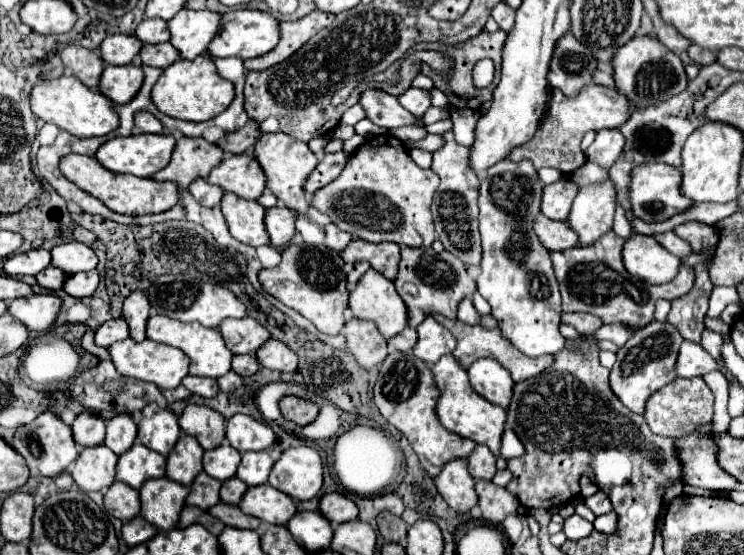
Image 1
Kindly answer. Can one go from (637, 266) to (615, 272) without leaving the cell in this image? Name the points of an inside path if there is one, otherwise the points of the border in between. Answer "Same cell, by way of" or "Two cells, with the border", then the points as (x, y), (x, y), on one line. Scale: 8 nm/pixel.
Two cells, with the border (626, 239), (622, 250), (622, 258), (626, 270), (633, 277), (643, 281), (643, 283), (651, 285), (667, 284), (677, 276), (682, 265)

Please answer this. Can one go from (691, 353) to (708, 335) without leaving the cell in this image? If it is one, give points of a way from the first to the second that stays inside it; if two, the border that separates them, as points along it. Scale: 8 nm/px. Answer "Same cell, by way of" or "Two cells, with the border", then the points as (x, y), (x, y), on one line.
Two cells, with the border (700, 343), (704, 347), (704, 350), (707, 350), (719, 363), (722, 364)

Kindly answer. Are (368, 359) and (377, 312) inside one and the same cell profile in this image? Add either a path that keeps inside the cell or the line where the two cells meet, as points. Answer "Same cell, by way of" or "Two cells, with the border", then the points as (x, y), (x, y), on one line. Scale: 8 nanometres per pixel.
Two cells, with the border (354, 317), (376, 323), (380, 334), (387, 341)

